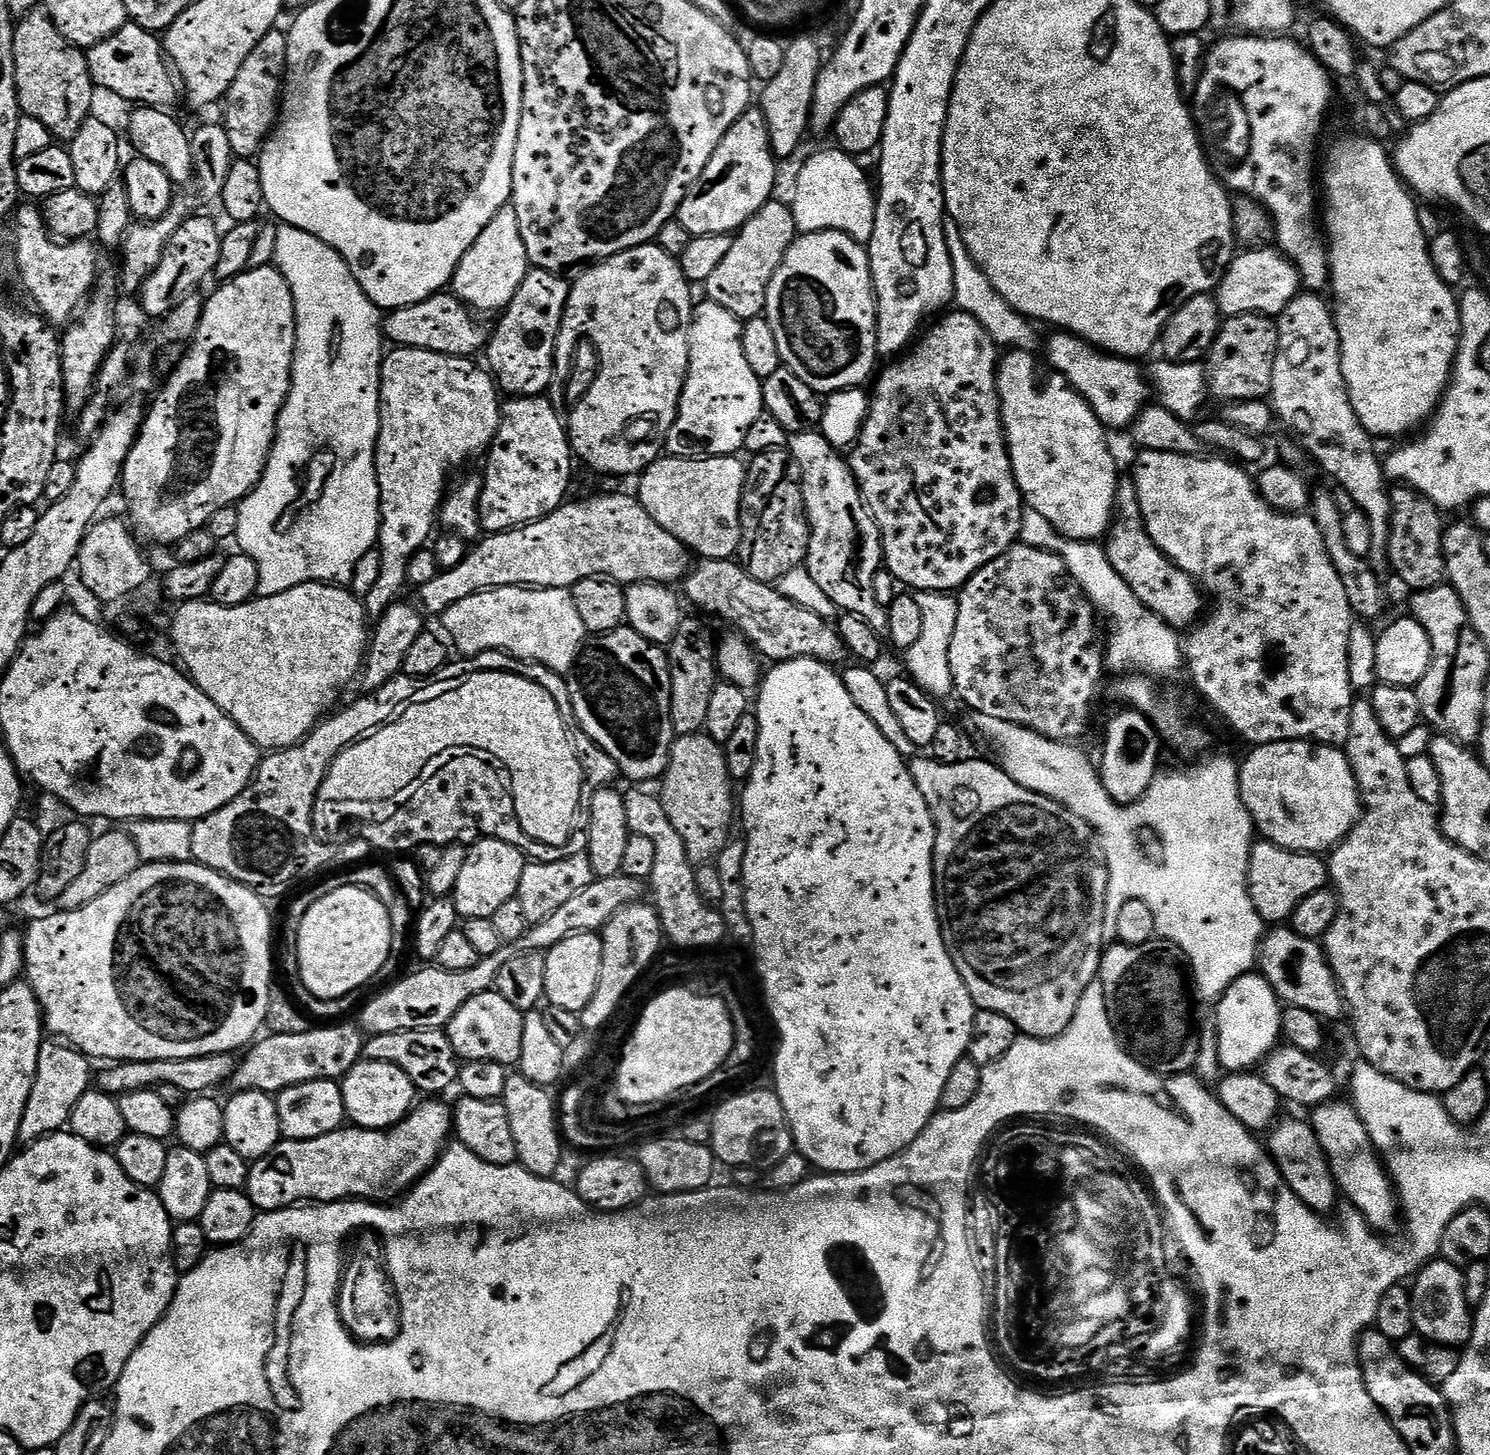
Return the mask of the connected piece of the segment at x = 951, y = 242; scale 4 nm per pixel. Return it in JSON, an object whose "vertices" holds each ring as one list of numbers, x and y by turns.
{"vertices":[[950,218,944,221,944,233,948,249,952,255,952,265,954,266,954,304,959,311,970,314,978,318,978,322,990,334,990,338,995,340,997,345,1004,346,1012,340,1011,347,1016,350,1036,350,1041,347,1042,340,1036,337,1033,321,1029,317,1023,316,1015,308,994,290,990,278,974,262,974,258,966,250,966,242,962,242,962,234,958,230,956,223]]}

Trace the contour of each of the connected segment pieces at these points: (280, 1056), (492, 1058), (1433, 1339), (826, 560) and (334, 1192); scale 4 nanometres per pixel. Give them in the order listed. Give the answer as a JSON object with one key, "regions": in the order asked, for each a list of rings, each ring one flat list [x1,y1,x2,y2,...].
{"regions":[[[340,1022,340,1023,337,1023,335,1026,320,1026,320,1027,324,1027,324,1028,309,1027,302,1034,282,1034,281,1036,273,1036,271,1034,268,1034,268,1035,265,1035,263,1038,257,1039,255,1041,255,1043,253,1043,251,1045,251,1047,249,1047,247,1049,247,1051,245,1051,243,1053,243,1056,245,1055,244,1060,243,1060,243,1056,242,1056,242,1061,237,1065,237,1068,235,1069,235,1071,232,1072,232,1078,230,1081,230,1088,232,1088,231,1091,233,1093,266,1092,269,1094,278,1094,282,1090,286,1090,290,1086,298,1086,302,1082,318,1082,319,1080,339,1081,344,1075,347,1074,347,1072,349,1070,351,1070,351,1068,354,1067,355,1064,360,1063,360,1061,364,1055,364,1042,366,1039,365,1033,363,1031,361,1031,361,1029,359,1027,357,1027,357,1025,355,1023,352,1023,353,1025,352,1024,344,1024,344,1023,348,1023,348,1022]],[[489,990,470,998,458,1014,449,1021,446,1027,450,1046,454,1046,457,1057,461,1061,494,1062,505,1066,516,1066,522,1054,522,1022,524,1013,518,1011,502,994]],[[1443,1258,1433,1259,1423,1265,1415,1273,1414,1281,1416,1285,1411,1285,1412,1305,1414,1306,1414,1326,1428,1342,1434,1344,1451,1344,1453,1346,1467,1345,1472,1339,1472,1325,1474,1323,1474,1308,1466,1298,1466,1286,1464,1285,1464,1274,1461,1265,1451,1264,1449,1260]],[[819,430,810,432,793,432,788,437,787,451,791,452,794,462,798,462,798,470,800,471,800,489,804,495,804,512,808,515,808,558,806,567,810,578,814,578,814,582,818,586,818,590,822,590,822,594,826,594,826,598,830,598,830,602,834,602,837,609,841,613,849,612,858,618,862,618,862,622,866,622,875,632,884,634,888,630,888,609,878,602,878,598,874,598,874,578,877,572,882,568,882,549,880,546,880,531,874,522,874,518,868,513,868,507,865,506,863,498,860,496,860,487,856,485,856,480,852,477,852,471,848,469,847,459,833,446,828,439,824,437,824,433]],[[428,1098,423,1102,417,1103,409,1112,408,1117,403,1120,401,1124,396,1124,393,1128,385,1128,383,1130,378,1128,358,1128,355,1126,342,1126,337,1132,326,1134,322,1138,314,1138,313,1140,285,1140,281,1139,280,1143,274,1146,274,1150,270,1150,270,1154,266,1154,261,1160,251,1161,248,1170,248,1179,246,1181,246,1191,250,1202,261,1213,265,1212,280,1212,283,1208,295,1208,303,1205,305,1202,319,1202,321,1204,331,1204,338,1200,367,1200,369,1202,392,1202,397,1198,403,1197,405,1193,416,1187,417,1184,423,1180,428,1171,436,1164,436,1161,444,1155,445,1148,449,1147,450,1137,453,1135,454,1127,452,1125,452,1118,454,1108,451,1103,443,1104,443,1099]]]}

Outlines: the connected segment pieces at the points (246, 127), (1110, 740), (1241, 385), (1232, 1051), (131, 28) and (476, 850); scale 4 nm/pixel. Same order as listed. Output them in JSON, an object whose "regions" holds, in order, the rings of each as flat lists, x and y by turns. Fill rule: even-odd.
{"regions":[[[273,30,250,50,250,58,242,62,238,78,230,86,223,105,222,123,230,138,232,155,236,158,252,158,263,148,278,123,278,113,284,86,284,73,288,70,288,37,283,31]],[[1128,706,1108,724,1108,733,1104,736,1104,752,1098,771,1106,792,1118,804,1132,804,1145,795,1158,775,1158,758,1162,741,1156,727,1152,725,1145,712,1137,712]],[[1233,316,1225,319,1206,357,1208,390,1223,402,1264,400,1271,393,1280,329,1267,316]],[[1262,974,1240,976,1219,997,1220,1005,1216,1008,1216,1052,1220,1055,1220,1064,1225,1073,1247,1072,1263,1065,1264,1061,1275,1051,1282,1040,1284,1014,1282,1001]],[[131,22,123,24,118,31,110,34,110,38,87,49,86,55,93,85,97,89,105,88,110,95,120,100,129,100,132,106,168,110,179,96,181,99,182,92,166,59,161,37,146,31,142,26]],[[478,840,468,848,466,866,458,878,458,886,451,894,451,901,456,905,457,917,492,919,494,910,502,906,502,902,514,899,518,890,518,881,522,878,522,870,526,863,525,856,514,846,501,840]]]}

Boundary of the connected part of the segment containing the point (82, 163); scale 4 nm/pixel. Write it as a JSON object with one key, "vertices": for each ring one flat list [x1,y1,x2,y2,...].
{"vertices":[[93,114,86,122,82,122,82,130,78,130,76,137,70,141,68,153,70,162,74,162,76,187,47,197,42,204,44,224,53,237,64,242,84,240,88,235,91,237,95,233,100,213,97,198,104,193,106,186,110,186,110,182,118,179,122,172,120,136,106,121,99,120,98,116]]}

